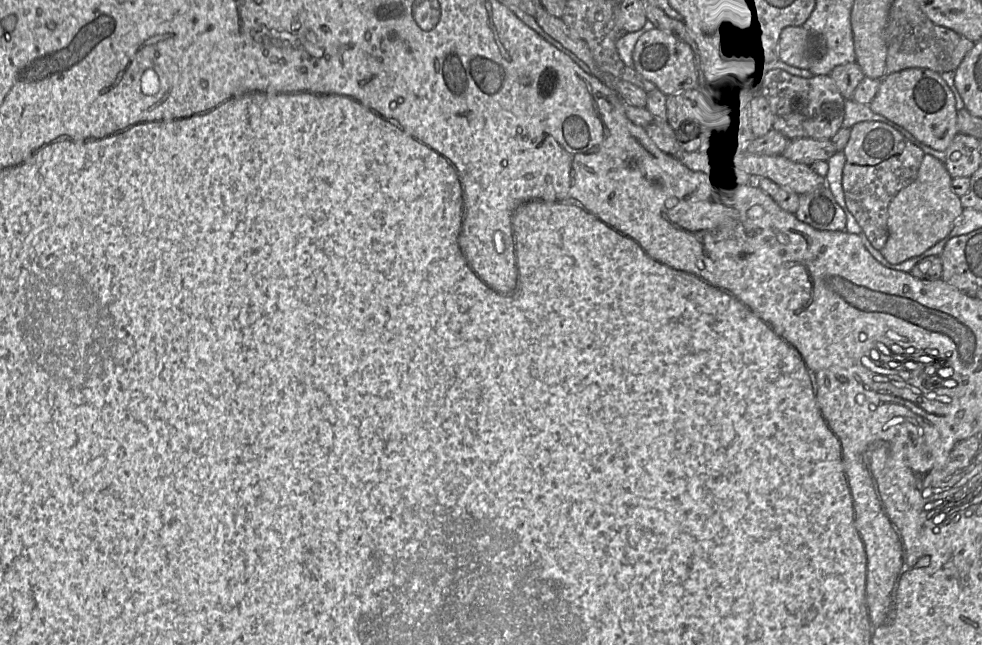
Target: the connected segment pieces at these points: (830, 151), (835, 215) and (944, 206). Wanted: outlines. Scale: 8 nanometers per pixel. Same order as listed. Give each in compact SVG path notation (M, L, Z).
M797 138L790 140L782 155L797 163L811 165L815 161L827 161L837 152L831 140Z
M827 185L800 194L794 215L817 230L846 231L846 215Z
M925 154L917 178L900 190L888 207L888 239L880 250L891 264L900 264L916 257L948 236L963 211L960 197L952 190L952 177L945 164Z

